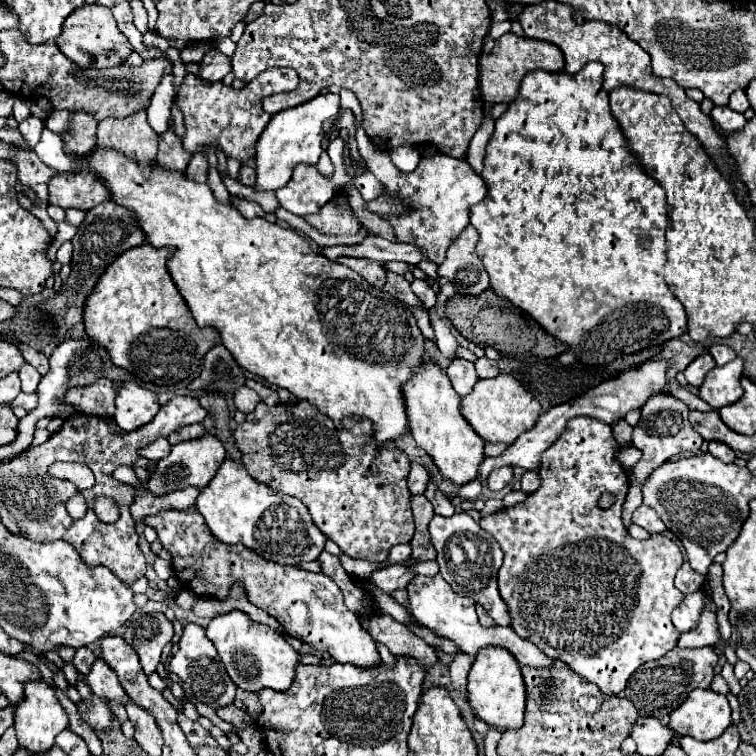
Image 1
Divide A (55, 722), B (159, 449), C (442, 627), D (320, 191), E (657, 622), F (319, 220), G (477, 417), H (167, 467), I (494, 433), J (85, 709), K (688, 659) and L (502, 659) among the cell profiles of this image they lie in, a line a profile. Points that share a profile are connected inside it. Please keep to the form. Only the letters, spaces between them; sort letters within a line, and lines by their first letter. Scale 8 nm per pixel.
A
B
C
D
E
F
G I
H
J
K
L

